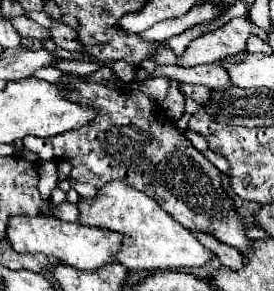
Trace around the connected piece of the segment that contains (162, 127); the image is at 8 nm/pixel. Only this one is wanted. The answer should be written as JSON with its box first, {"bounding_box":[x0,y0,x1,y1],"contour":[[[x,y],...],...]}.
{"bounding_box":[22,79,254,253],"contour":[[[82,79],[60,85],[72,91],[70,99],[86,103],[98,111],[94,123],[50,139],[26,137],[22,143],[42,161],[56,161],[56,155],[60,153],[58,157],[72,165],[70,185],[80,197],[94,199],[106,183],[120,179],[158,201],[158,205],[186,229],[212,235],[222,243],[238,247],[242,253],[254,251],[254,241],[248,239],[244,221],[222,187],[222,173],[184,137],[184,133],[178,131],[172,121],[164,117],[158,103],[138,89],[110,89],[84,83]]]}

